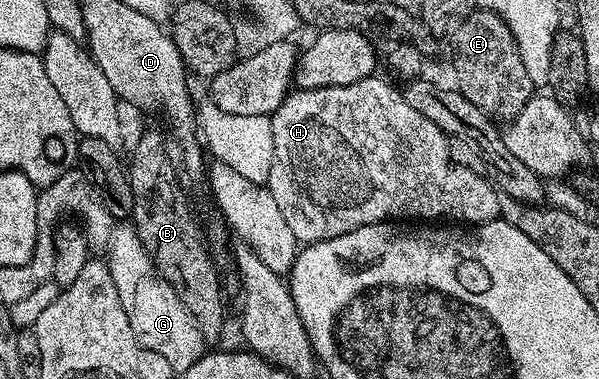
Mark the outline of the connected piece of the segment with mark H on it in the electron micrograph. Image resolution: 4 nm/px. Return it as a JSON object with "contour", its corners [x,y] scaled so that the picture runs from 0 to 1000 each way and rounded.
{"contour":[[[616,201],[608,214],[591,214],[581,224],[549,224],[534,235],[499,235],[481,243],[472,269],[451,301],[452,343],[456,346],[456,441],[449,441],[449,472],[444,483],[447,507],[462,530],[476,586],[499,641],[541,636],[571,615],[589,609],[604,594],[626,594],[633,583],[654,578],[705,578],[720,588],[728,578],[751,578],[760,588],[785,588],[805,594],[810,583],[823,583],[833,573],[833,522],[825,488],[813,475],[805,454],[785,449],[770,430],[758,427],[751,414],[748,354],[738,351],[723,322],[710,314],[699,293],[689,293],[683,272],[664,243],[659,245],[639,214],[629,214],[628,201]]]}

